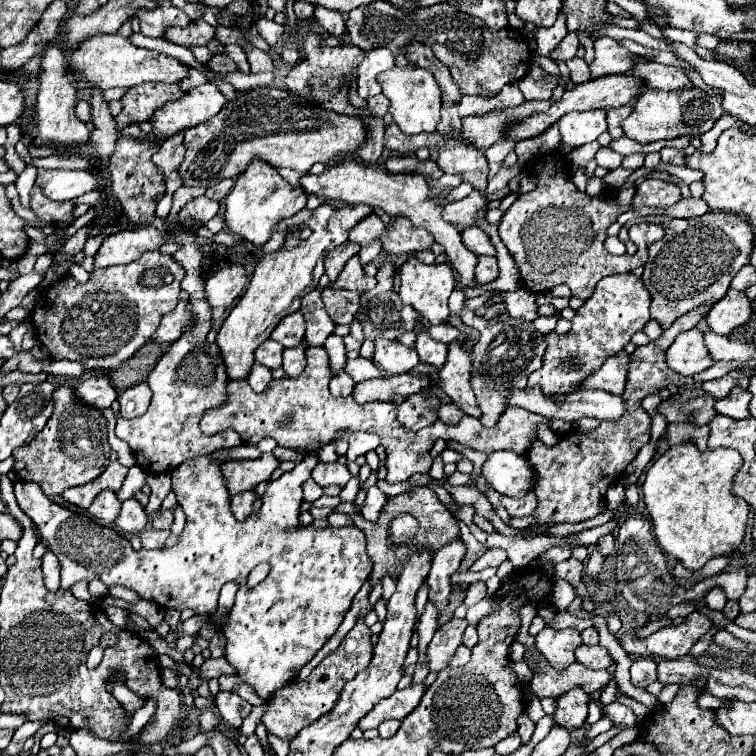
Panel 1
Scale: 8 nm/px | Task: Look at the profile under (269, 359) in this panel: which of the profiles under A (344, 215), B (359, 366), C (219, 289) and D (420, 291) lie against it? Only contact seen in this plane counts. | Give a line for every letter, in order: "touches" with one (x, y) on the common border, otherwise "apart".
A: touches (258, 347)
B: apart
C: apart
D: apart

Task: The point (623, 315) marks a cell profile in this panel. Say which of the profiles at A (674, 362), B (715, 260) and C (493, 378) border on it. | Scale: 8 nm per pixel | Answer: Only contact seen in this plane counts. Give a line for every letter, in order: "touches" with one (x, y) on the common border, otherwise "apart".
A: apart
B: touches (649, 294)
C: touches (541, 361)

